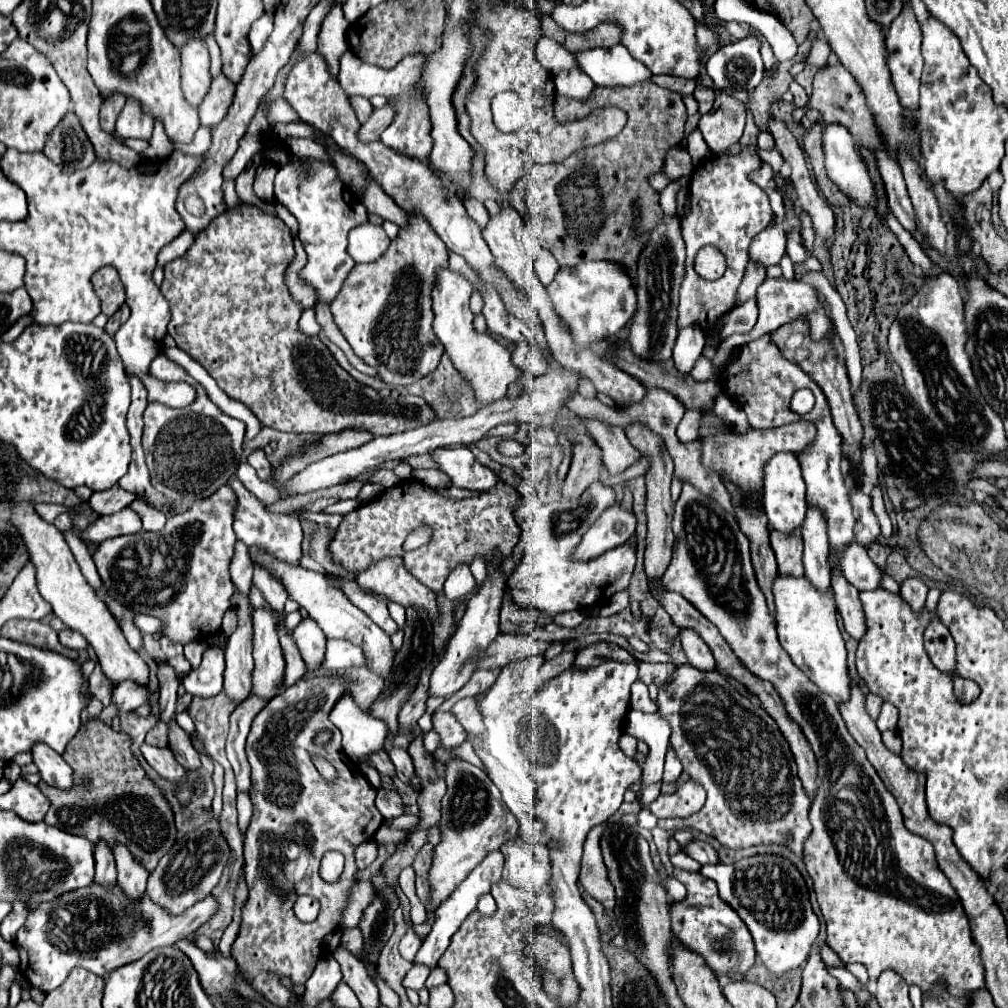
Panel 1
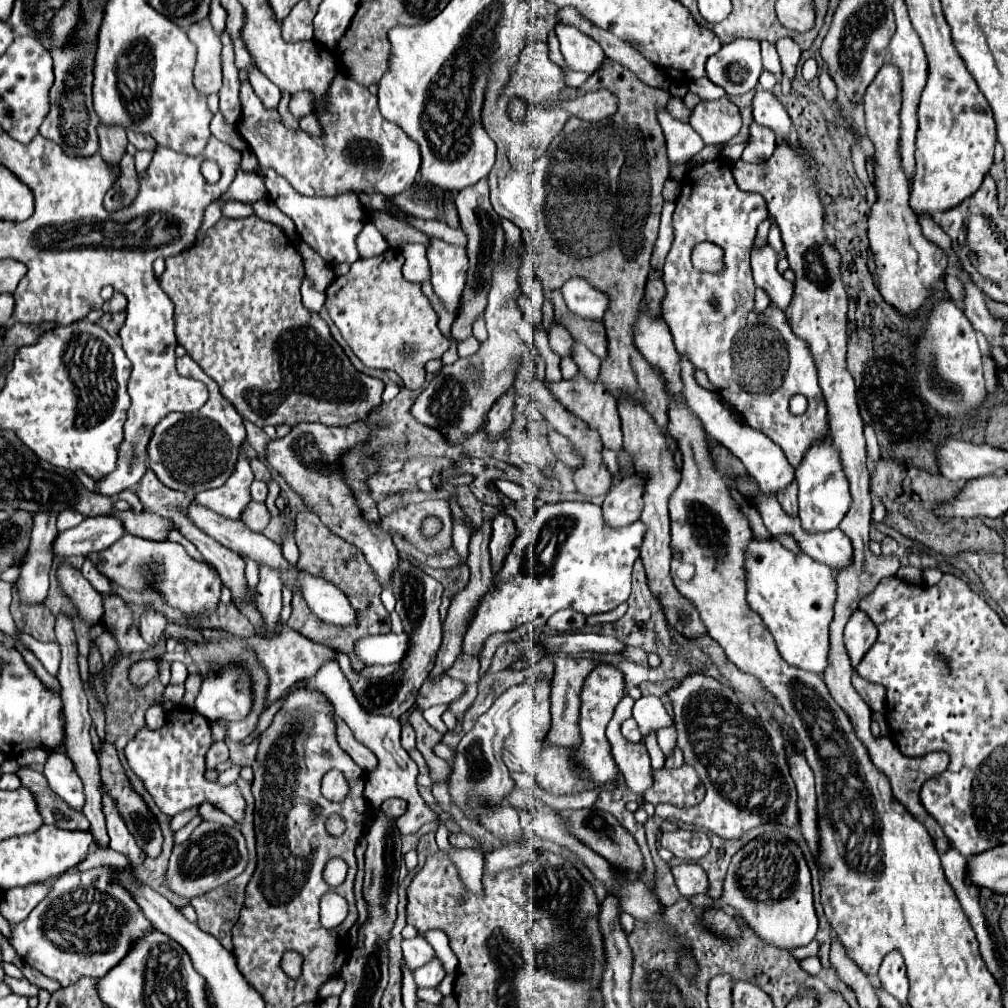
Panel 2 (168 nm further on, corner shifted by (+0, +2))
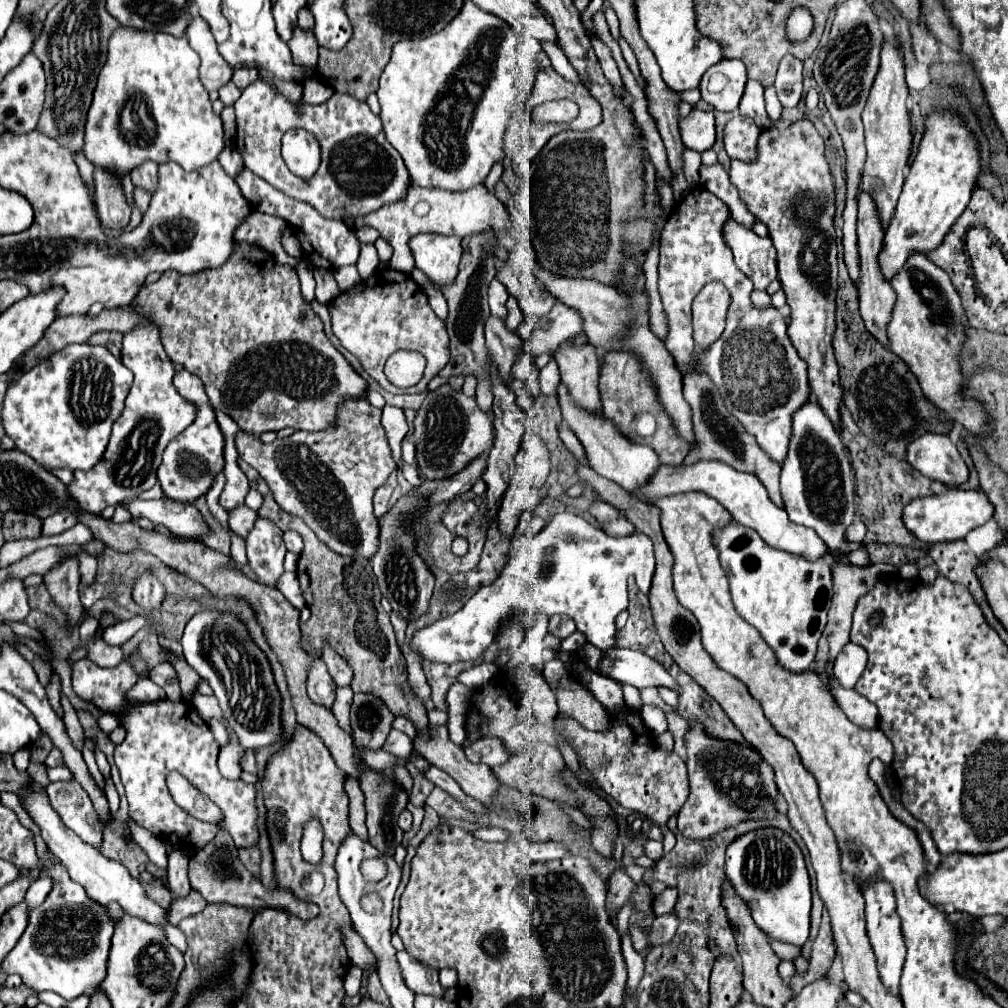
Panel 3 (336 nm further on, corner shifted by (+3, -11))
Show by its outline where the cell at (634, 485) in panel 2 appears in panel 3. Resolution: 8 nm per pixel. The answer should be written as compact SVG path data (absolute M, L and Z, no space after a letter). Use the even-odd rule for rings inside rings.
M701 460L691 466L679 466L679 468L659 466L657 472L631 496L637 500L643 500L643 498L653 500L653 498L671 496L677 492L687 492L687 490L701 490L701 492L709 494L711 498L719 500L729 510L729 514L733 516L735 522L739 522L747 528L755 528L755 532L759 532L759 536L763 540L767 540L767 544L771 544L773 548L783 548L785 552L795 552L795 556L807 556L807 560L817 560L819 556L825 558L829 554L827 544L823 544L823 540L811 528L797 526L795 522L791 522L787 518L785 510L771 504L767 490L759 482L757 476L739 472L739 470L723 464L721 460Z

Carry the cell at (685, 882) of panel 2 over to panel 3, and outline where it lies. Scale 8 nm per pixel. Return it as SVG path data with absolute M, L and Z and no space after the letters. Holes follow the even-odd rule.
M665 888L665 892L655 898L653 910L655 910L655 914L671 912L673 906L675 906L675 902L677 902L677 888Z

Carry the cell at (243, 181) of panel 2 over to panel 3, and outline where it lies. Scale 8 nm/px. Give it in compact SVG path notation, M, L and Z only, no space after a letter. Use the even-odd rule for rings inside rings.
M225 148L225 150L217 156L217 162L225 168L227 174L231 174L231 178L235 178L239 170L243 170L243 160L241 160L239 152L235 152L233 148Z

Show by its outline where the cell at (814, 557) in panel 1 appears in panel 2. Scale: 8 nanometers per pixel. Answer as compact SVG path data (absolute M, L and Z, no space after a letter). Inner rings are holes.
M830 435L816 439L804 453L802 463L794 469L798 483L798 517L806 531L830 531L840 525L850 507L850 489L838 449L832 445Z

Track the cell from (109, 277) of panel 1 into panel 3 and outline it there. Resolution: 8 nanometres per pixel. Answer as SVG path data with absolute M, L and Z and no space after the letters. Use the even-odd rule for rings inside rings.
M235 242L233 254L219 268L207 268L195 274L179 274L167 270L157 282L145 284L135 297L133 306L103 310L99 316L85 315L57 318L43 334L43 338L23 354L15 366L15 374L27 372L35 364L43 362L51 352L57 352L73 342L87 342L87 338L99 330L129 332L135 320L152 317L161 328L165 352L173 362L179 362L191 374L199 376L213 408L229 414L237 426L253 436L263 432L279 432L281 428L319 432L335 424L337 406L349 398L361 400L367 392L367 382L349 366L339 350L327 340L319 316L301 298L297 272L279 264L269 252L247 242Z

